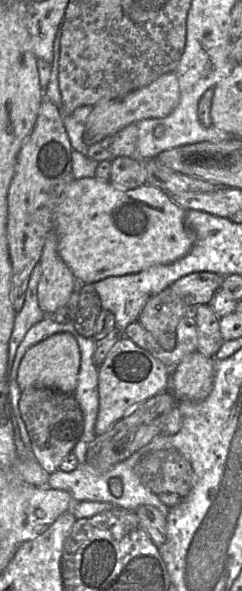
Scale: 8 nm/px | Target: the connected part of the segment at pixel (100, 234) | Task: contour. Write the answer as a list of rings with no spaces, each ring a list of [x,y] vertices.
[[[96,177],[74,179],[54,211],[53,230],[57,236],[58,253],[74,277],[85,284],[173,263],[188,254],[195,242],[194,233],[186,226],[186,212],[167,192],[148,184],[121,190],[110,180]]]

